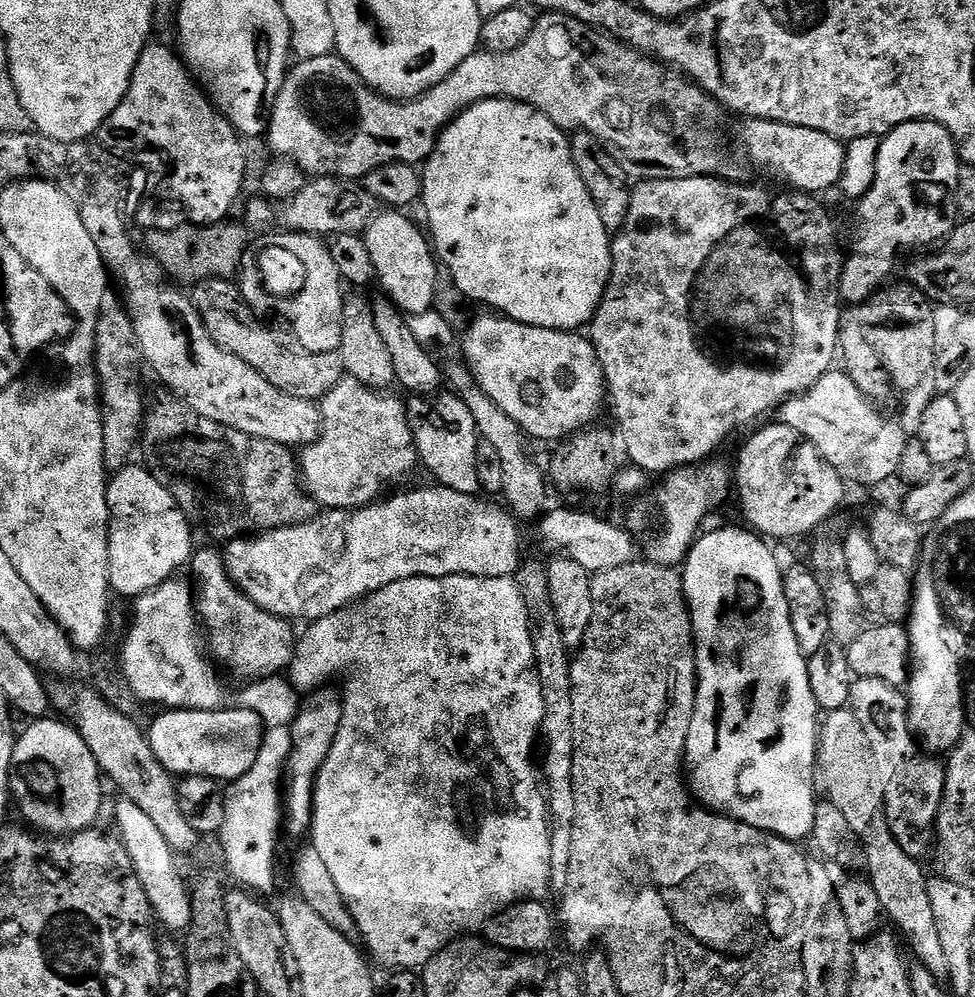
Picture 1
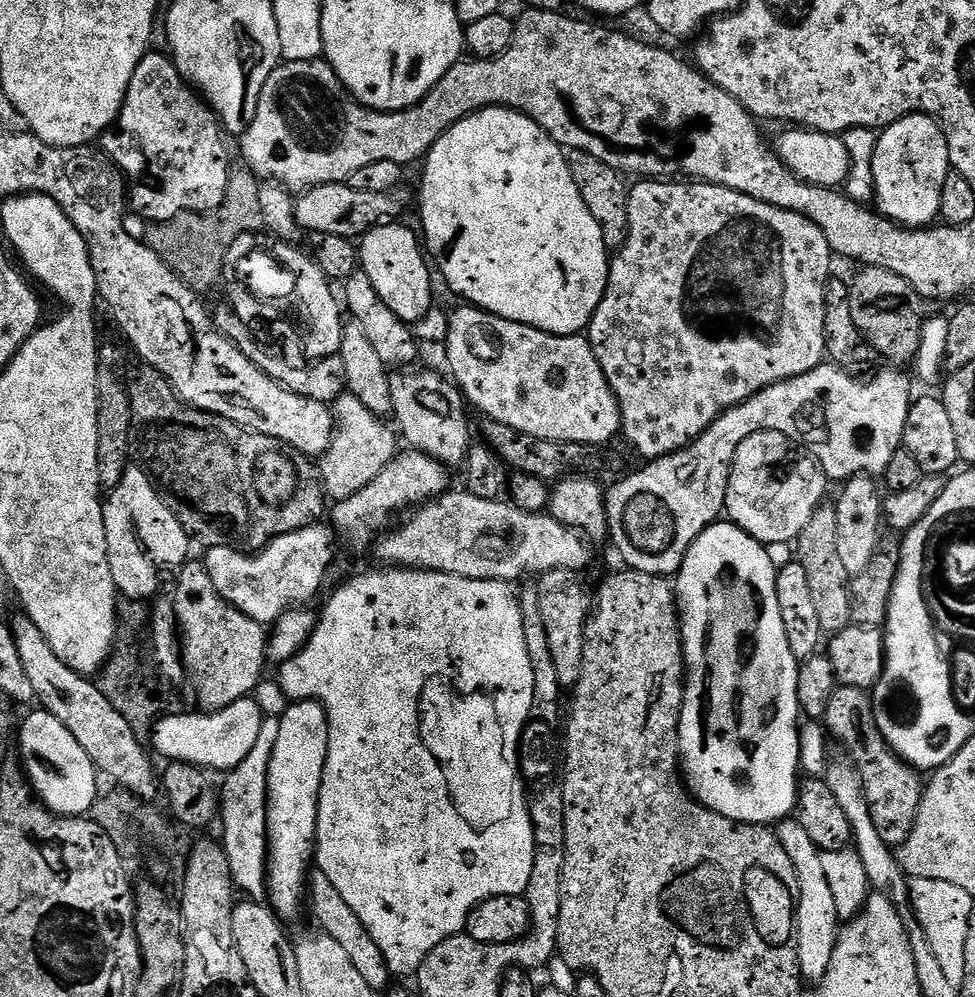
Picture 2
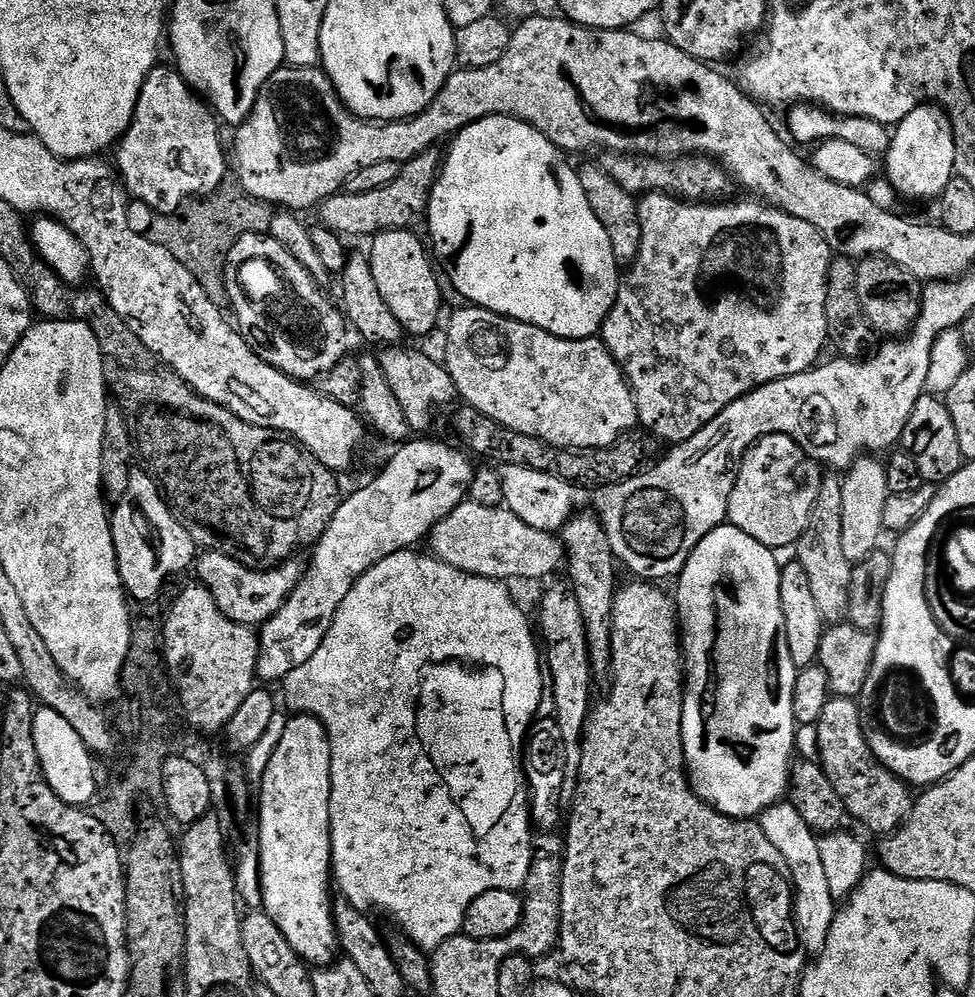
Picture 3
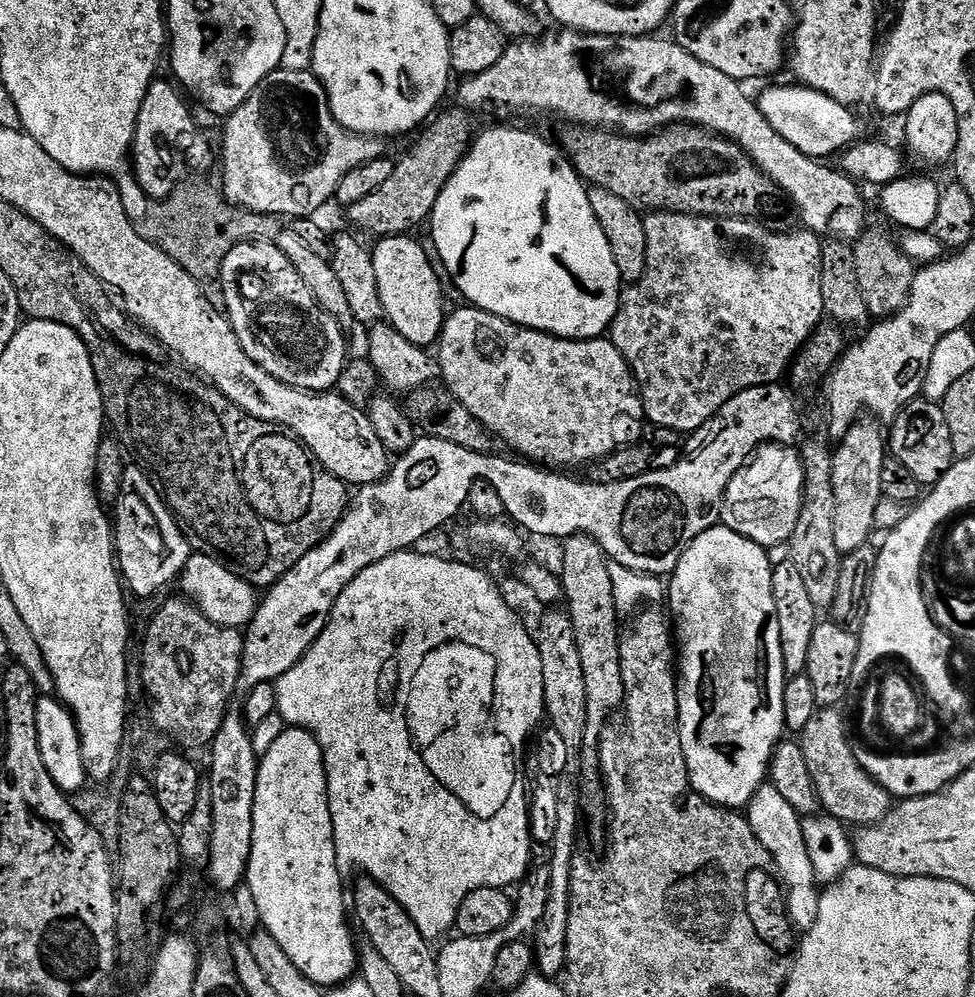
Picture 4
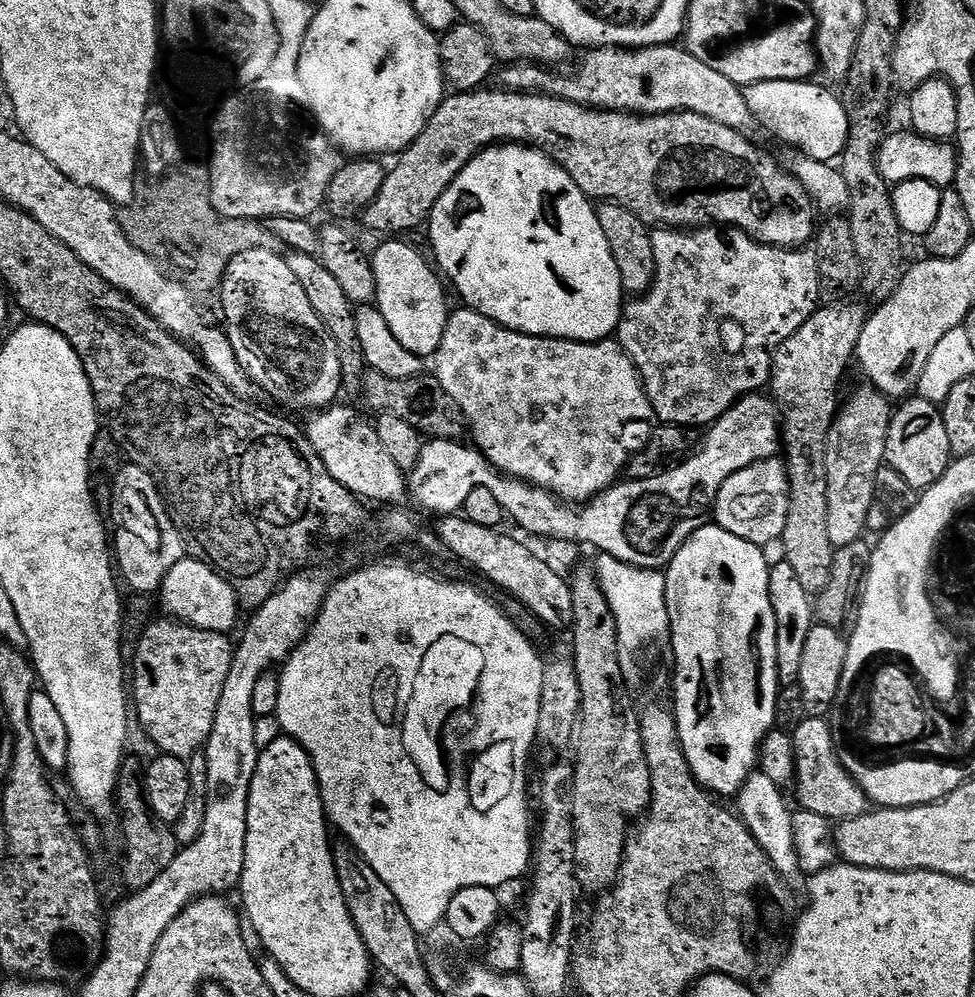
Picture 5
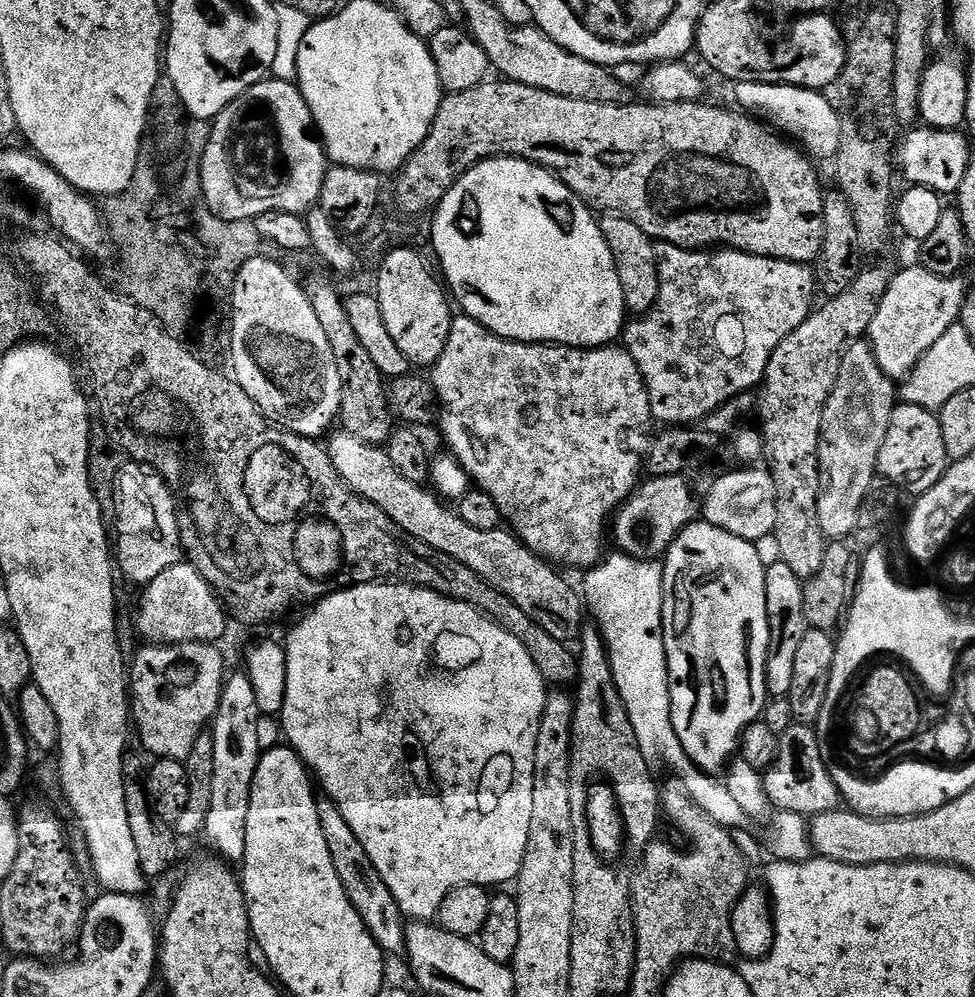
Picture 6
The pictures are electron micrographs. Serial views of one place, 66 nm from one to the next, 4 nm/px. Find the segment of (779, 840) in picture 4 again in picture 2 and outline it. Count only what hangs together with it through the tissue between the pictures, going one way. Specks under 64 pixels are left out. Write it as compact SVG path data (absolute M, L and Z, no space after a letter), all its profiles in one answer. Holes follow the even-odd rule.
M789 818L775 829L776 836L782 842L786 854L790 854L790 862L794 862L794 870L798 874L798 903L796 906L796 949L800 963L800 975L805 981L823 981L834 958L836 944L840 940L842 921L838 914L838 906L834 906L834 897L830 886L826 883L826 874L822 870L820 849L810 842L810 834L795 819Z

